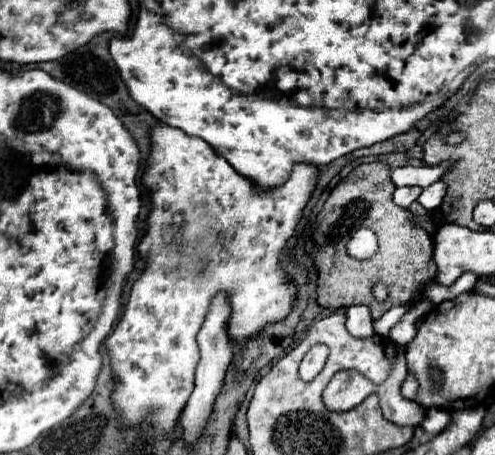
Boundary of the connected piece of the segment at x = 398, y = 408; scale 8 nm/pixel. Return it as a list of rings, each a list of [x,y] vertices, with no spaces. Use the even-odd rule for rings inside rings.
[[[398,350],[390,370],[390,378],[382,382],[376,390],[380,396],[380,408],[390,422],[396,422],[400,426],[420,426],[426,416],[426,410],[418,402],[402,396],[402,384],[406,374],[408,368],[404,360],[404,352]]]

